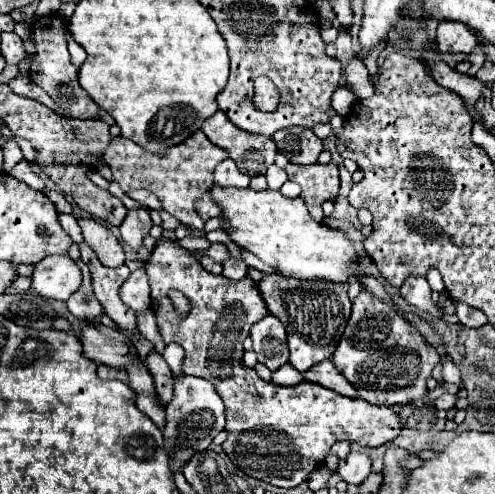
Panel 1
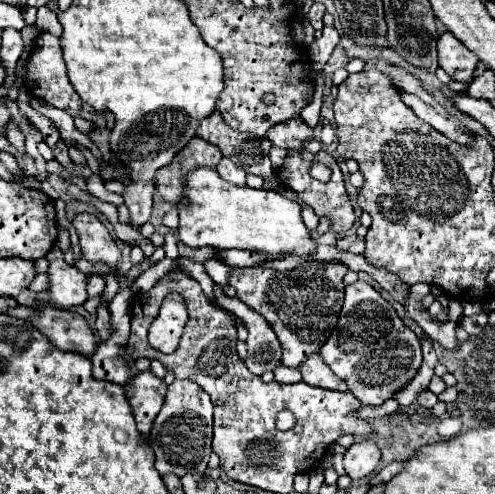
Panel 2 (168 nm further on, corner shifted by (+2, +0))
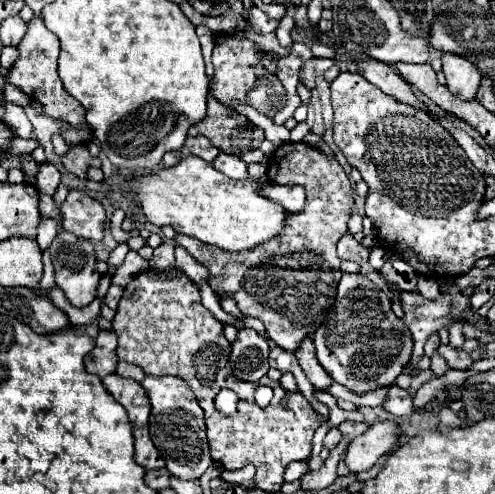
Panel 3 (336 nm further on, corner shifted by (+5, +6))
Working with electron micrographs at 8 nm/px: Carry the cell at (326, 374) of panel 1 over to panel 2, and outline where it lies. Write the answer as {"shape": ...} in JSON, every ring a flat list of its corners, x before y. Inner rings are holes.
{"shape":[[319,353,311,355,301,367,299,367,303,381,313,385,313,387,321,387,321,389,333,389,333,391,347,391,347,383,343,383,321,359]]}

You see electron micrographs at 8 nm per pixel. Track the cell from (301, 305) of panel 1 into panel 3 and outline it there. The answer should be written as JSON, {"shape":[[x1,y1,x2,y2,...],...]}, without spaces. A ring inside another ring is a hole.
{"shape":[[306,143,280,145,270,157,268,177,272,183,296,183,306,189,306,205,302,207,300,213,288,213,284,229,272,241,266,241,264,245,256,245,256,249,240,253,224,253,224,249,216,249,214,245,204,245,188,235,176,235,176,243,208,269,208,285,218,297,232,297,244,315,256,317,264,323,266,333,278,347,294,351,302,339,312,337,312,333,320,327,336,297,336,287,342,277,336,243,348,233,346,223,350,217,350,209,354,205,354,195,352,195,352,185,340,163]]}

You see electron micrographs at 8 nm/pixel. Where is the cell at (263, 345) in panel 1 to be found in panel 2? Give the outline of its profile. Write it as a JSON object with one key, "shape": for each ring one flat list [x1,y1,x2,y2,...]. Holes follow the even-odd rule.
{"shape":[[217,283,213,285,213,293,215,293,217,303,229,309,231,313,235,313,237,317,241,317,249,331,249,337,247,337,249,355,245,359,247,369,255,375,273,371,281,363,281,343,275,331,271,329,271,325,267,323,267,319,263,319,263,315,259,315,257,311,251,311,237,297,227,297,223,293,223,287]]}

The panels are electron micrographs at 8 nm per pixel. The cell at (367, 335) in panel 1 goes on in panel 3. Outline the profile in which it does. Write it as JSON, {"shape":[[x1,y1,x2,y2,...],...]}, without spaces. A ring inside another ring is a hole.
{"shape":[[362,273,342,275,336,301,312,339,320,365,336,383,354,393,390,387,412,355,408,327,392,313,388,295]]}

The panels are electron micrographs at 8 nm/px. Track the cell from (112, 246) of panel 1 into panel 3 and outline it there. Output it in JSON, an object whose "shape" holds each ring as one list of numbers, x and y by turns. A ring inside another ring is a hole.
{"shape":[[72,189,66,201,60,205,62,227,76,237,84,237,88,241,100,241,104,235,106,213,104,207,88,197,84,191]]}

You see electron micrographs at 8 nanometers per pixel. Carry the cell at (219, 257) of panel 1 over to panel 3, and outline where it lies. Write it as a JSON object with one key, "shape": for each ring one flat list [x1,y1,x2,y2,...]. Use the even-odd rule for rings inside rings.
{"shape":[[100,331,96,337,96,347,84,359,86,371,98,375,100,379,114,373,118,363,116,345,118,345,118,339,114,331]]}

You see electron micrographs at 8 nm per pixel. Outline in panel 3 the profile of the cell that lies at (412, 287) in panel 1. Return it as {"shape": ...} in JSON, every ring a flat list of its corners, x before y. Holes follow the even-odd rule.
{"shape":[[438,345,438,351,440,351,440,355,448,361,448,365,450,365,452,369,468,371,468,369,474,365,472,357,470,357,466,351,462,351,462,349,452,349,450,345]]}

